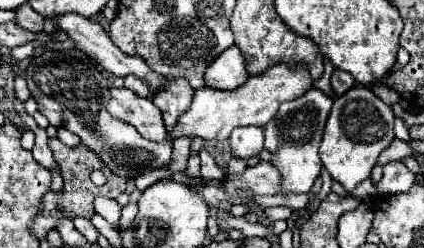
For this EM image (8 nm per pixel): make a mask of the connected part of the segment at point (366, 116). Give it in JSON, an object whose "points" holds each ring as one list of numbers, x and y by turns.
{"points":[[355,85,347,93,335,97,319,147,319,157,331,177,339,181,347,191,353,191,357,183,369,179,379,153,395,139,393,119,395,115,391,107,383,103,369,87]]}

